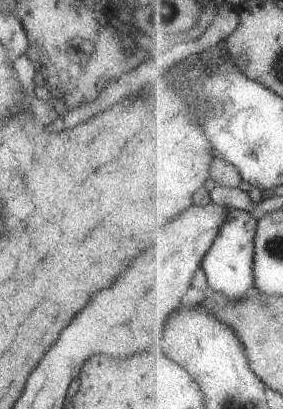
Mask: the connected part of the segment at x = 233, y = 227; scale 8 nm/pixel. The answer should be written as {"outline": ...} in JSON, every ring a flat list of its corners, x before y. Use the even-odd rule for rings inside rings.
{"outline":[[232,209,223,225,213,249,209,251,203,269,207,273,210,290,217,291,230,299,247,299,249,291,257,291,255,259,257,253,257,234,260,220,251,211]]}

